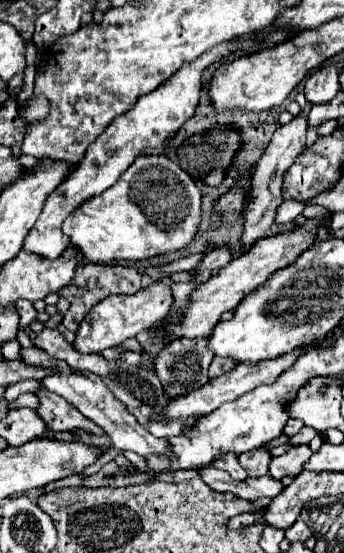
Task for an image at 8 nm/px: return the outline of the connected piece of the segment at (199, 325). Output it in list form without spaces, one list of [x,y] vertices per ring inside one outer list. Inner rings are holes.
[[[308,218],[302,226],[296,226],[288,232],[256,240],[248,252],[240,254],[238,258],[232,258],[230,264],[220,270],[220,274],[212,276],[208,282],[204,282],[202,286],[198,286],[194,290],[192,302],[190,302],[186,314],[180,318],[180,322],[172,322],[170,334],[174,334],[176,338],[186,338],[186,336],[188,338],[204,338],[204,336],[208,338],[212,334],[212,328],[220,322],[224,312],[236,310],[236,306],[248,294],[252,294],[256,288],[260,288],[276,270],[294,264],[298,260],[298,256],[314,244],[320,226],[322,226],[322,220]]]

